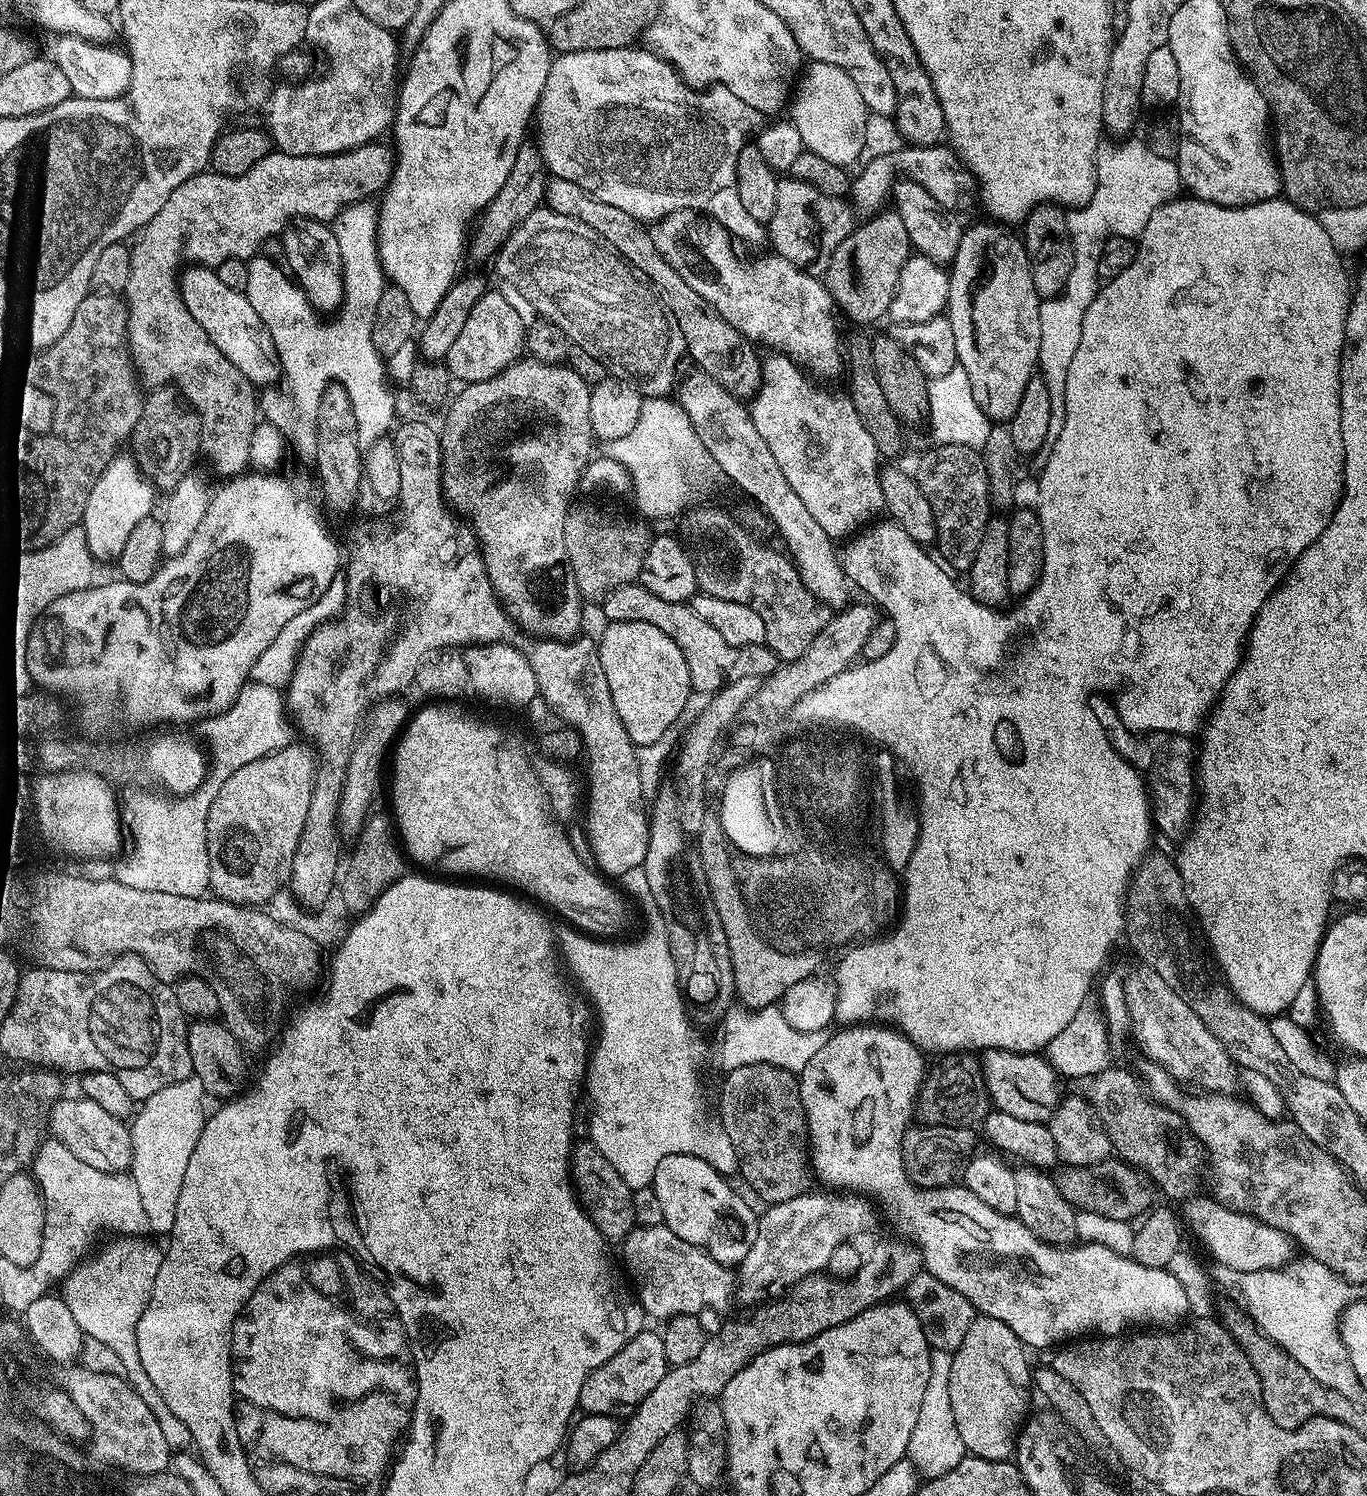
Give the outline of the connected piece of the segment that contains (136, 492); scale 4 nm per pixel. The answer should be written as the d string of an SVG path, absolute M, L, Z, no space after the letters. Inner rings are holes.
M120 458L100 475L92 488L84 511L82 529L84 528L84 540L88 543L87 551L97 561L115 561L119 558L134 528L153 515L157 489L153 481L145 476L140 473L140 468L134 461Z

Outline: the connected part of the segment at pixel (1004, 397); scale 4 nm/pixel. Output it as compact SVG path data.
M987 222L988 224L972 224L963 229L960 233L960 241L958 242L958 252L954 254L948 281L950 282L950 298L946 315L950 326L954 326L954 346L956 347L956 359L959 367L966 370L966 378L970 378L970 390L974 390L974 402L978 402L978 406L982 406L982 410L987 414L989 420L993 422L1007 422L1012 419L1014 410L1018 410L1018 401L1022 398L1022 390L1026 388L1026 382L1030 382L1030 378L1037 371L1038 361L1040 359L1040 343L1042 342L1042 322L1040 321L1040 306L1042 297L1036 293L1034 286L1034 278L1030 270L1030 262L1028 261L1028 251L1024 249L1024 241L1019 235L1016 236L1015 231L1009 230L1005 225L999 222Z

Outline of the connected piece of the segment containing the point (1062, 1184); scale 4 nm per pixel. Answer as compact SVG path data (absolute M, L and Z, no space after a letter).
M1109 1158L1077 1168L1064 1166L1055 1173L1054 1179L1062 1198L1072 1204L1074 1209L1094 1211L1105 1218L1135 1221L1135 1216L1143 1217L1158 1200L1158 1192L1152 1181L1139 1168L1133 1168L1119 1158Z

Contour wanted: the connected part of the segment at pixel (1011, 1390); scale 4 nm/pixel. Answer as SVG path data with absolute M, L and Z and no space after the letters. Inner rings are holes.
M978 1314L966 1330L961 1346L953 1353L947 1378L951 1414L954 1415L958 1435L969 1455L986 1458L987 1461L1009 1461L1013 1457L1016 1433L1027 1417L1028 1394L1030 1395L1031 1369L1026 1366L1024 1352L1026 1353L1024 1345L1004 1322Z

